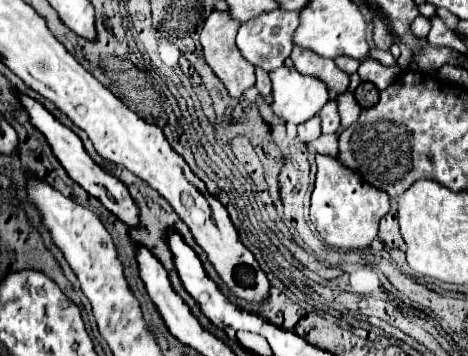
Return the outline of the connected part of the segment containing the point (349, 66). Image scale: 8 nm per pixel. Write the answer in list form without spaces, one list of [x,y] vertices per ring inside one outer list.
[[[336,57],[334,59],[334,63],[342,69],[342,71],[346,71],[346,73],[356,73],[356,69],[360,67],[360,61],[356,61],[356,59],[352,59],[352,57]]]

